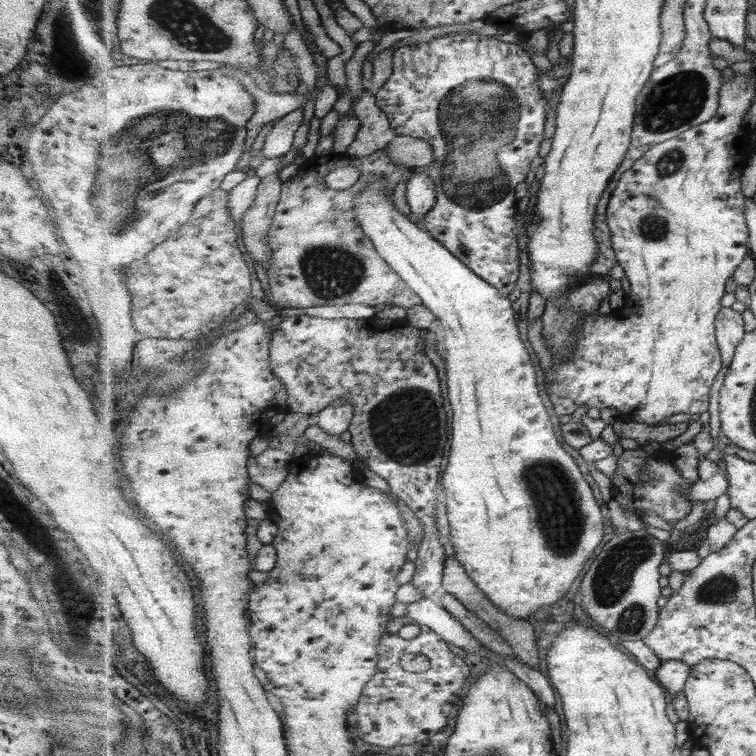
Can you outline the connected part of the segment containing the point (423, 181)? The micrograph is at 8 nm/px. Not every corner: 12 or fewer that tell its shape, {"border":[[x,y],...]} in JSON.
{"border":[[426,173],[406,181],[411,214],[424,218],[438,199]]}

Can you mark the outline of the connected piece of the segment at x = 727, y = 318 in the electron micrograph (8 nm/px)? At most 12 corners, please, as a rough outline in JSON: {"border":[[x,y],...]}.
{"border":[[723,307],[716,323],[723,366],[746,335],[743,314]]}

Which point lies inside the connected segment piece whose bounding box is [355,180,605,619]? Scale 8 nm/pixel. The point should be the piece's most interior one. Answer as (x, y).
(523, 520)

